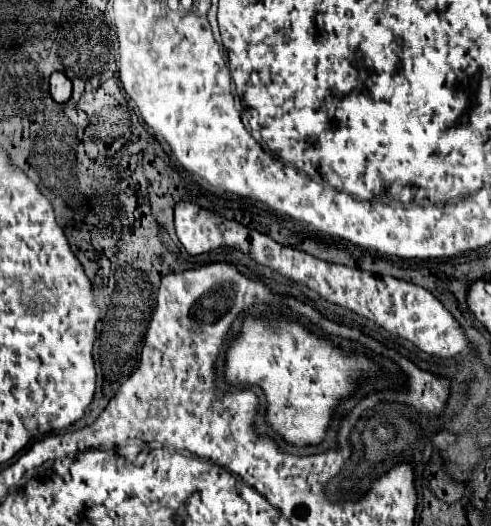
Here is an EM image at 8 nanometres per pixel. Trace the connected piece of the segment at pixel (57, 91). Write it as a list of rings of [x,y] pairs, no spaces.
[[[53,73],[51,75],[51,89],[49,89],[51,97],[57,103],[65,103],[71,97],[71,81],[63,75],[63,73]]]

